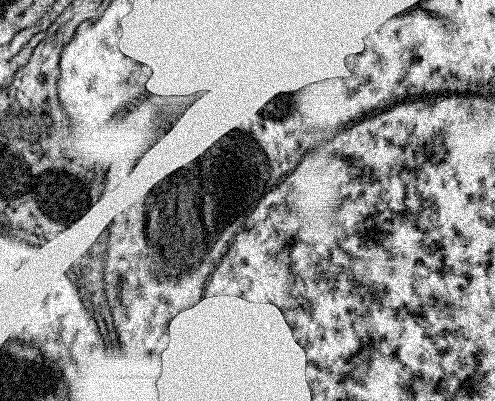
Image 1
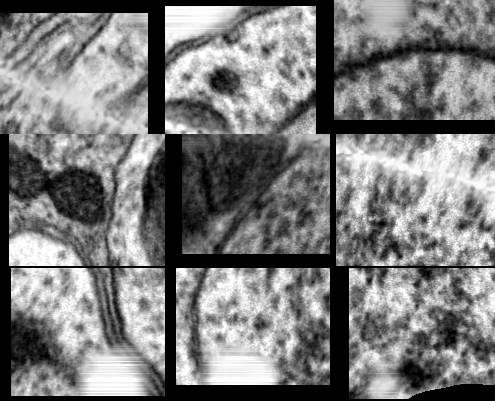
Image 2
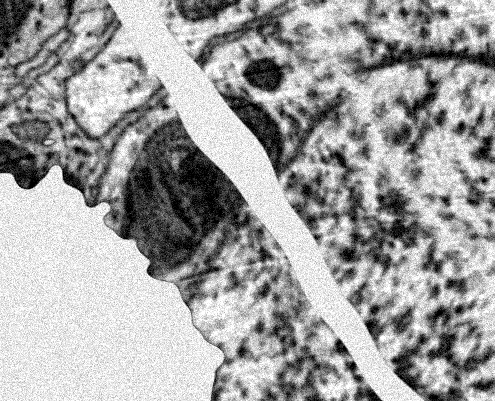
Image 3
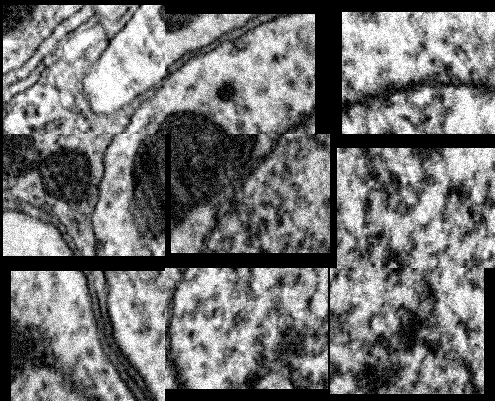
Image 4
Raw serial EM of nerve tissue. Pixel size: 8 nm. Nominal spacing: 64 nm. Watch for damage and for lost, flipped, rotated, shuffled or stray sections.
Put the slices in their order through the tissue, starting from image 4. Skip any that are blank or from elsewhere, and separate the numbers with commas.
4, 2, 3, 1

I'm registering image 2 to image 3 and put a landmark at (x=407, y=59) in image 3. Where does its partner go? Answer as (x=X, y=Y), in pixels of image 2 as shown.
(x=397, y=53)

